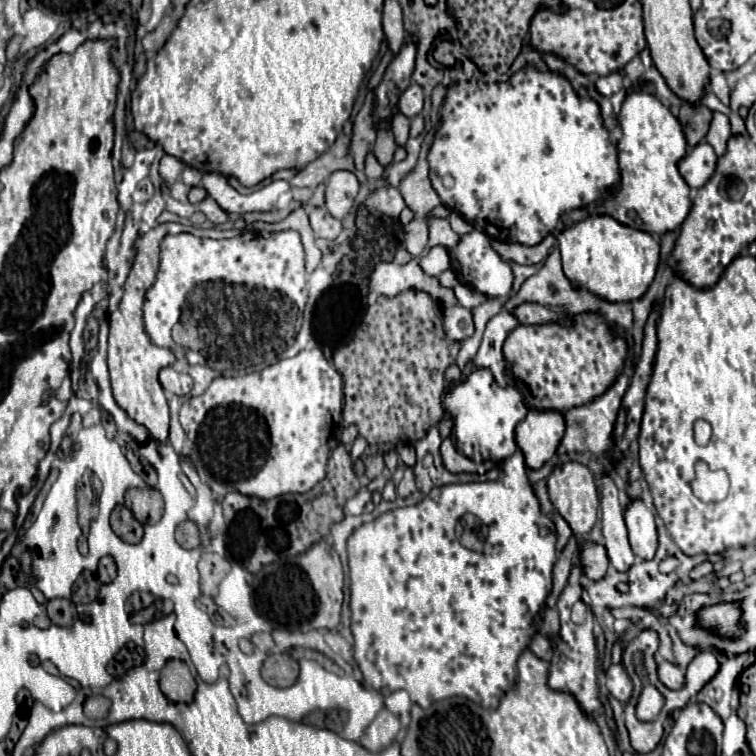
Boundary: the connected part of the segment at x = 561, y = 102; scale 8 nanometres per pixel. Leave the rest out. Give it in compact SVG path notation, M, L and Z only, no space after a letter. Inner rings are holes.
M527 65L527 67L519 69L509 79L509 83L489 85L489 83L483 83L483 81L461 81L461 83L449 85L447 93L445 93L443 107L441 107L441 125L439 125L439 129L435 133L435 139L433 139L433 145L431 145L429 153L427 153L427 161L429 161L431 185L439 193L443 205L449 211L459 213L465 221L469 221L475 229L481 229L483 233L487 233L491 239L509 241L509 243L521 243L521 245L527 245L527 247L539 245L547 237L547 233L553 233L565 213L581 209L581 207L587 207L587 205L601 203L603 197L609 191L619 187L619 177L621 177L617 149L609 139L609 129L603 125L599 103L595 99L591 99L591 97L579 97L577 91L573 89L573 85L561 73L551 71L551 69L541 71L535 65Z

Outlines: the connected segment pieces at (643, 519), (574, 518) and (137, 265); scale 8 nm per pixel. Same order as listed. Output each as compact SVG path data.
M627 499L625 525L629 529L631 549L641 559L651 559L657 549L657 525L655 513L649 511L643 499Z
M571 461L571 463L565 463L565 465L553 469L553 473L547 479L547 487L549 487L549 499L551 499L553 507L569 523L571 531L575 535L591 533L591 529L595 527L595 523L599 519L599 511L597 511L599 493L597 493L597 487L595 487L593 473L585 465Z
M163 223L151 229L149 233L141 235L135 243L137 257L133 261L133 269L125 283L125 293L119 303L119 309L109 315L109 373L111 373L111 387L117 405L139 425L143 425L153 439L159 443L167 443L169 437L169 405L159 385L159 371L175 363L175 355L169 349L157 347L145 333L143 325L143 297L147 289L155 283L155 273L159 269L159 245L167 235L179 233L193 233L197 237L219 237L219 229L199 229L199 227L185 227L179 223Z

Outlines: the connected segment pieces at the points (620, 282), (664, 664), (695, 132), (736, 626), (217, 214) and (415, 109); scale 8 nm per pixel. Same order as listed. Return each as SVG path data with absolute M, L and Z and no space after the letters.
M609 215L587 217L563 231L557 241L567 279L611 303L641 299L651 287L661 259L661 245L653 235L625 227Z
M659 661L659 679L669 689L681 689L685 685L685 673L669 661Z
M683 103L679 111L679 123L683 127L683 133L687 137L689 149L693 149L697 143L701 143L709 131L711 123L711 111L705 105L689 105Z
M711 605L699 611L699 621L703 627L715 629L715 633L723 637L735 637L743 633L743 627L739 623L739 605Z
M207 197L205 201L201 201L197 207L199 207L199 211L203 211L205 217L207 217L211 223L215 223L215 225L221 225L221 223L229 221L229 215L227 215L211 197Z
M413 81L399 99L399 111L411 119L411 117L419 115L421 109L423 109L423 89L421 89L421 85L415 85L415 81Z

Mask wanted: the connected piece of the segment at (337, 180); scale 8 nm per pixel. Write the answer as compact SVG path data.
M335 171L327 181L325 191L325 207L335 219L345 219L353 207L353 199L357 197L359 181L349 171Z

